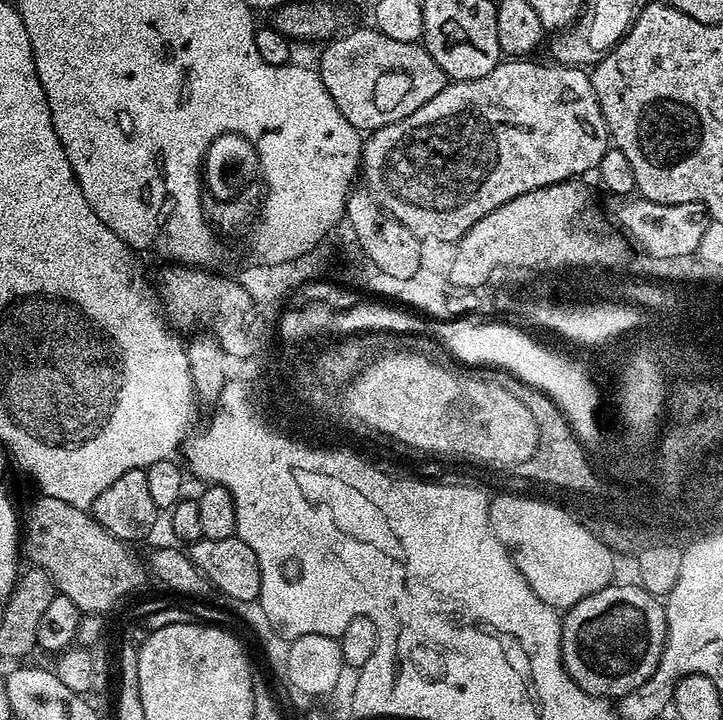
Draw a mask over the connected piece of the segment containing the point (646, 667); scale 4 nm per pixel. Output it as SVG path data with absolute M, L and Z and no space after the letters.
M613 582L607 588L582 598L562 616L560 651L564 654L564 669L568 671L574 683L591 696L619 698L645 684L660 665L664 643L667 640L668 623L664 604L636 582L633 584Z

